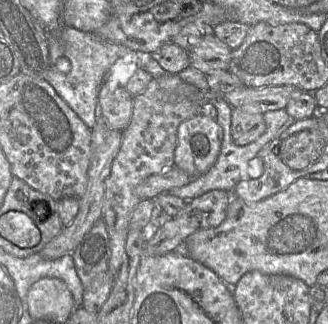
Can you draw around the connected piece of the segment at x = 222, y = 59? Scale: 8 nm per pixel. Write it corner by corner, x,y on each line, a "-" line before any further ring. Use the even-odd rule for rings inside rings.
206,35
188,55
190,66
207,75
217,70
228,71
232,49
215,35

